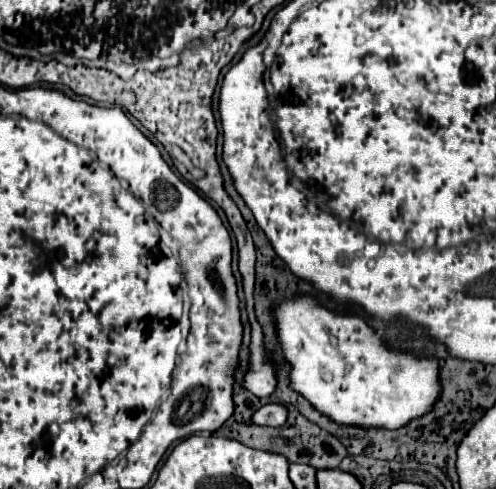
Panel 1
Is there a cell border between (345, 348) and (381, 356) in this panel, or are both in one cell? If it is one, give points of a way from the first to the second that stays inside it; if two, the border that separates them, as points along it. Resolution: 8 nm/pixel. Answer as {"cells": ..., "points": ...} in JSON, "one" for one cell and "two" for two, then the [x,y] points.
{"cells":"one","points":[[373,351]]}

